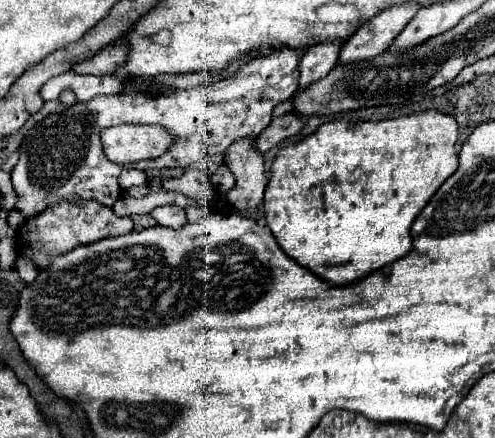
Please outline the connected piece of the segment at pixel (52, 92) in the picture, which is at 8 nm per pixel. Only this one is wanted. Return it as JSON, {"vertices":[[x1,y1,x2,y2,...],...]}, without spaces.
{"vertices":[[65,72,49,80,41,88,41,94,45,100,57,100,63,90,73,90,79,102,87,102,97,94,117,94,123,90,123,82,117,78,107,78,107,76,85,76,77,72]]}

